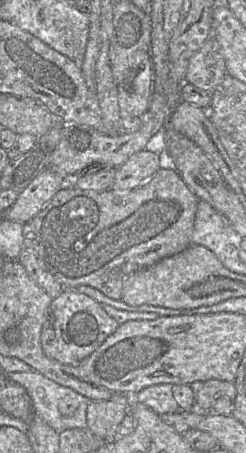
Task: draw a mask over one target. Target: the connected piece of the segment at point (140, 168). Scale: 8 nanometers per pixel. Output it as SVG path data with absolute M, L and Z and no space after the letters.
M143 150L132 155L115 169L115 180L111 189L134 189L144 184L160 170L160 155Z

